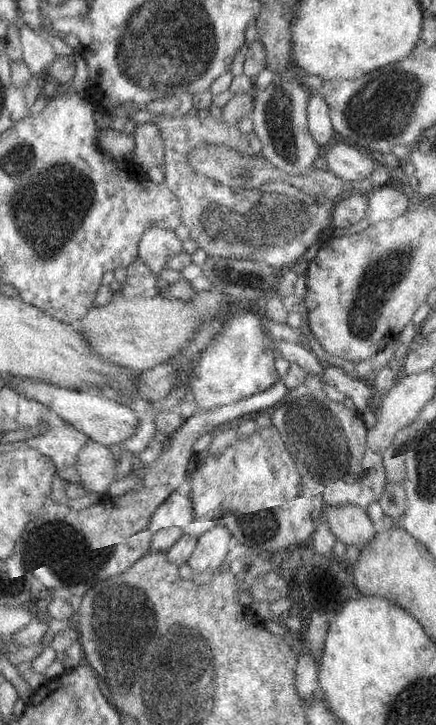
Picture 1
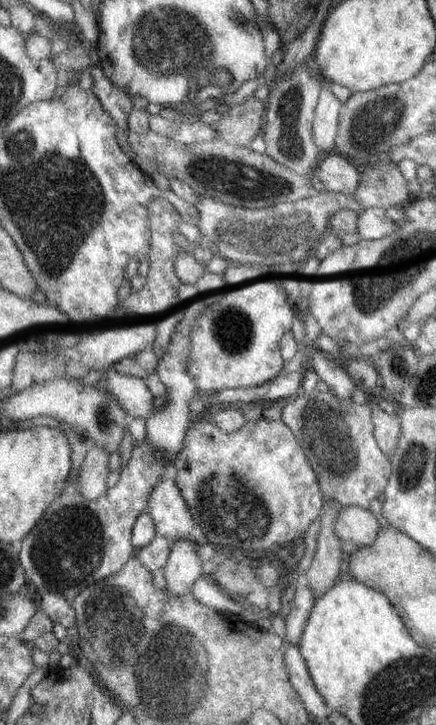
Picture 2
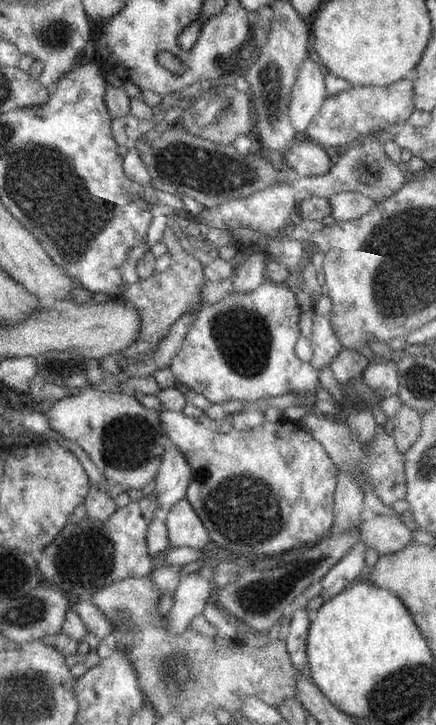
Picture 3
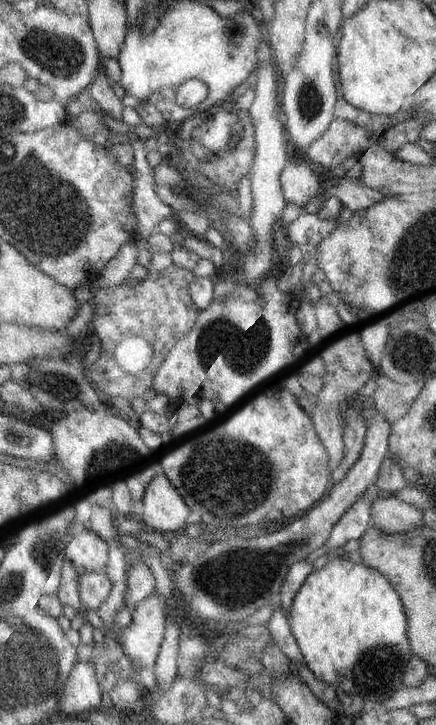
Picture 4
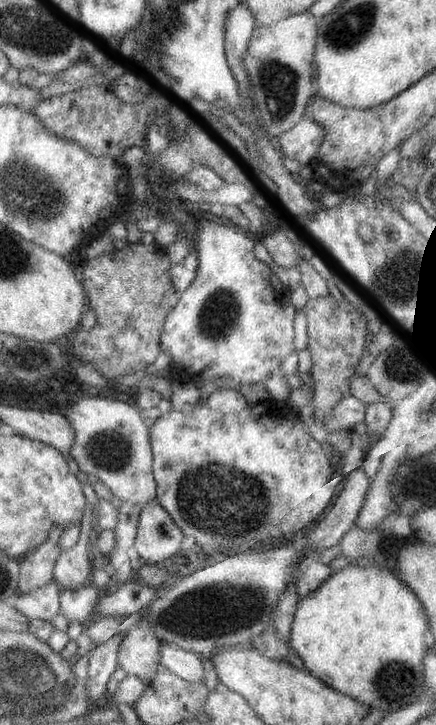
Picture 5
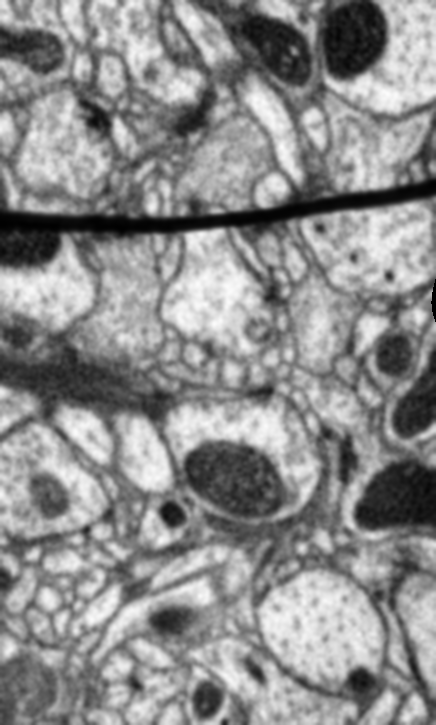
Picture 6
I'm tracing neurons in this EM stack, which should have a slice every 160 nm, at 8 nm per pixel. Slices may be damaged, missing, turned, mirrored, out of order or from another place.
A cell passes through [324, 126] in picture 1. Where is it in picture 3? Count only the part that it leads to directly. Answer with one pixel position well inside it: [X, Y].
[308, 93]

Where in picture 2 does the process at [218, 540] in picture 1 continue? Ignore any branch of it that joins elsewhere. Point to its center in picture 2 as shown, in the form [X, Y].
[181, 569]

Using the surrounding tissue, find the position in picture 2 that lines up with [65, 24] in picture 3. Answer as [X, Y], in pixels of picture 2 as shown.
[78, 24]

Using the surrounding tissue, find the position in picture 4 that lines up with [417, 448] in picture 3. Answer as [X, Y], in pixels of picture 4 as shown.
[406, 424]

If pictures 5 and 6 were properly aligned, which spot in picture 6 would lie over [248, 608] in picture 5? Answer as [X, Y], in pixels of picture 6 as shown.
[234, 605]

